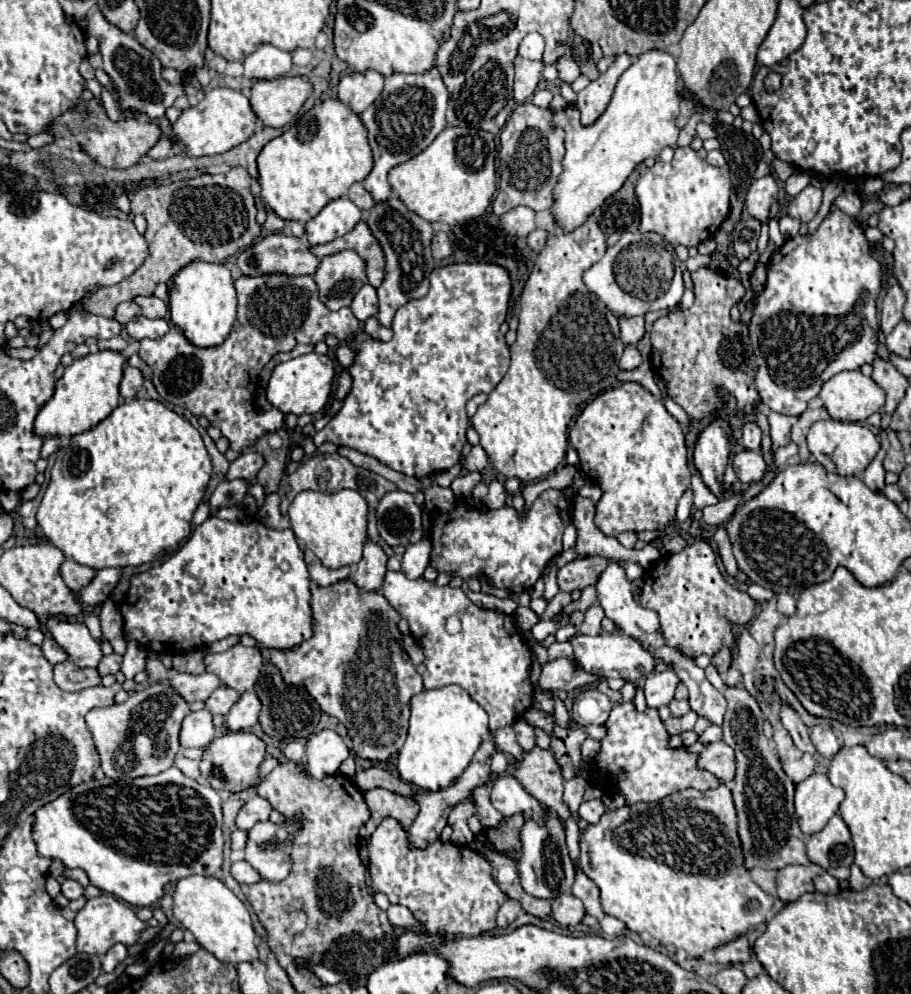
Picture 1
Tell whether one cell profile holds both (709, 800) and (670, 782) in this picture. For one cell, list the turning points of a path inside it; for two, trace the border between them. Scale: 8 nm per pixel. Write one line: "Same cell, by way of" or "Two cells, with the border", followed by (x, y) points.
Two cells, with the border (626, 805), (632, 806), (639, 802), (657, 802), (657, 800), (671, 794), (676, 794), (682, 789), (710, 790), (711, 788), (716, 788), (720, 783)

